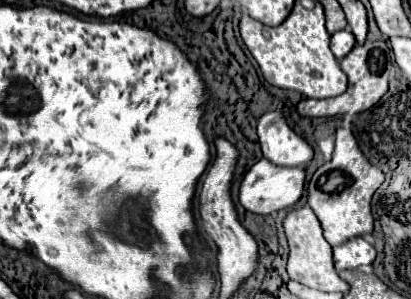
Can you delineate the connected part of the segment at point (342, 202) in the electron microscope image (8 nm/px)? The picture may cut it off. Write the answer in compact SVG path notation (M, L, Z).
M337 128L335 152L331 162L325 162L309 182L309 206L321 222L323 236L331 244L332 251L335 246L347 242L349 238L373 232L373 216L371 216L371 196L383 184L385 174L373 166L357 146L357 140L351 130Z

